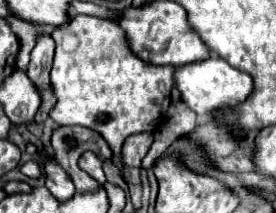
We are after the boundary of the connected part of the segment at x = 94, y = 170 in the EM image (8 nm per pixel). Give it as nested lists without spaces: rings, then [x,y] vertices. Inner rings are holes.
[[[90,151],[84,153],[79,159],[78,166],[99,183],[104,184],[107,181],[103,171],[103,162],[94,153],[90,153]]]

